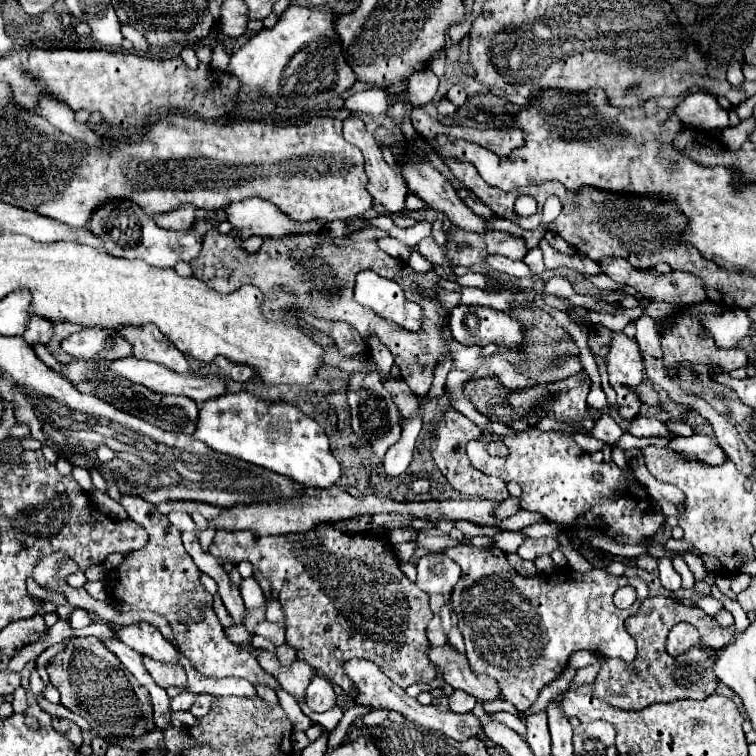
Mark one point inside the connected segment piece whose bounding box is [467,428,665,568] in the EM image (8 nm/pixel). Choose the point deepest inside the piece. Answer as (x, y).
(556, 476)

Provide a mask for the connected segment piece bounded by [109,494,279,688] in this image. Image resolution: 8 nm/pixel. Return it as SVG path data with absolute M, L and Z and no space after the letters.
M121 494L121 506L133 522L141 524L147 530L149 542L145 548L125 554L123 564L109 574L109 584L115 596L129 604L133 610L147 608L165 616L183 654L201 674L213 674L215 678L237 676L247 678L253 684L267 684L271 688L279 688L279 682L259 666L255 656L251 656L241 646L229 642L229 638L225 636L225 630L213 612L213 596L203 588L201 570L185 552L181 532L167 520L167 516L159 514L153 504L145 502L139 496Z

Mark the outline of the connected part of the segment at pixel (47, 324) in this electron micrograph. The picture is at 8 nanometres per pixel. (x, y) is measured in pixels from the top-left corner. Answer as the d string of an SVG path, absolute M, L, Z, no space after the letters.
M31 316L31 322L27 324L27 330L25 330L25 340L27 344L33 344L33 342L43 342L47 344L53 336L53 324L51 320L45 320L43 316Z

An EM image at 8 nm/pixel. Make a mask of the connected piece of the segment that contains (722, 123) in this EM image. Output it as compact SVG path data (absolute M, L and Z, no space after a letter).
M705 90L689 94L679 106L677 116L689 128L709 130L709 128L729 128L729 116L725 108L719 106L717 98Z

